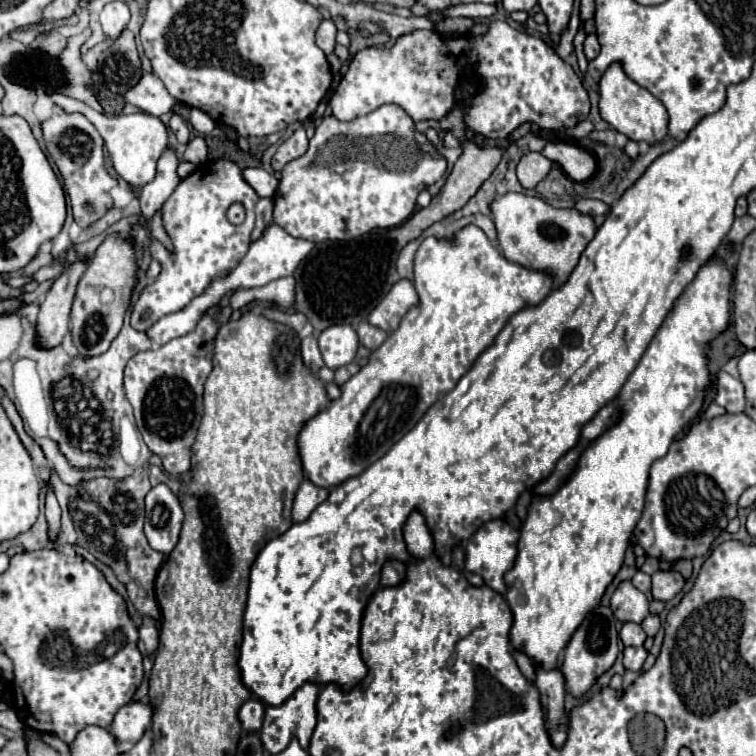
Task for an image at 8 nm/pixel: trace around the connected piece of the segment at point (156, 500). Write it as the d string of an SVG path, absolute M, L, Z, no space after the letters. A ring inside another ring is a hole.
M157 484L145 496L145 536L149 546L169 554L179 540L183 510L167 484Z

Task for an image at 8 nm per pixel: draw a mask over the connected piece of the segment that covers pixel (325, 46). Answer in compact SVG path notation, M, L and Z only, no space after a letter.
M323 20L323 24L317 30L317 46L325 54L331 54L335 50L335 34L337 34L335 24L331 20Z

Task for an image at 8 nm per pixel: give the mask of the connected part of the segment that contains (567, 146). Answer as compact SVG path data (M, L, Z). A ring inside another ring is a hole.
M547 142L547 146L543 148L543 156L551 162L557 162L575 182L591 178L597 168L595 158L573 142Z

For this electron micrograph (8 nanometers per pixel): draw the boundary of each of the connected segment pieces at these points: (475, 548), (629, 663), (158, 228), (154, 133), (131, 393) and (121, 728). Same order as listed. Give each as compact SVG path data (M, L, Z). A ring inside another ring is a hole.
M491 520L485 526L473 534L473 538L465 546L465 570L475 572L485 580L485 586L495 590L497 594L505 596L507 586L505 586L505 572L513 566L517 558L517 544L519 544L519 530L511 528L505 520Z
M625 648L623 650L623 666L627 670L633 670L633 672L639 672L643 662L647 658L647 650L645 648Z
M159 212L155 214L155 218L153 218L153 222L151 222L151 234L153 234L153 238L161 240L161 242L163 242L163 246L171 246L171 240L169 240L169 236L167 236L167 234L165 234L165 230L163 230L161 214L159 214Z
M53 94L51 96L55 104L59 104L63 110L69 110L69 112L81 112L83 116L87 116L87 120L91 124L97 126L103 142L105 142L105 148L111 156L111 162L113 162L113 168L115 172L129 184L129 186L135 186L135 188L141 188L145 186L147 182L151 182L155 178L155 166L157 166L157 160L161 156L161 150L165 150L165 146L169 144L169 136L167 136L167 126L159 120L159 118L153 118L151 114L145 114L145 112L137 112L137 114L131 114L131 116L125 116L125 114L119 114L119 116L105 116L93 108L89 108L87 104L79 102L79 100L73 100L69 96L61 96L61 94Z
M225 306L217 316L205 314L197 328L181 338L175 338L159 350L135 354L125 368L125 392L135 410L137 426L149 450L163 460L163 470L171 476L181 476L189 470L191 446L195 442L203 414L203 376L213 370L213 348L219 326L231 318L231 306Z
M129 702L125 704L113 718L109 732L117 742L139 742L145 728L151 724L153 710L149 710L149 704L141 702Z

